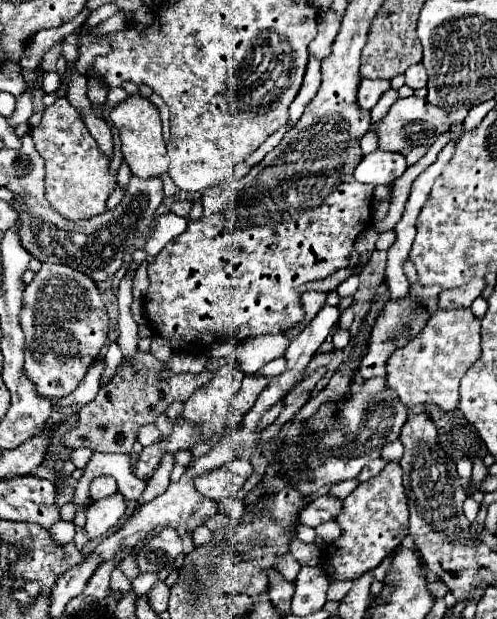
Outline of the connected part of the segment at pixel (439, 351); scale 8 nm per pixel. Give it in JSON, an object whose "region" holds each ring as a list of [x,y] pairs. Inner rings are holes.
{"region":[[[459,307],[459,309],[443,309],[443,311],[435,311],[427,325],[415,335],[409,337],[407,345],[401,349],[395,349],[395,353],[391,353],[389,361],[387,361],[387,389],[395,391],[399,401],[409,409],[415,405],[425,405],[425,403],[433,403],[437,405],[441,411],[453,411],[459,403],[459,381],[463,377],[463,373],[467,371],[467,367],[471,367],[471,361],[477,361],[479,357],[479,341],[481,341],[481,321],[471,313],[469,307]]]}

